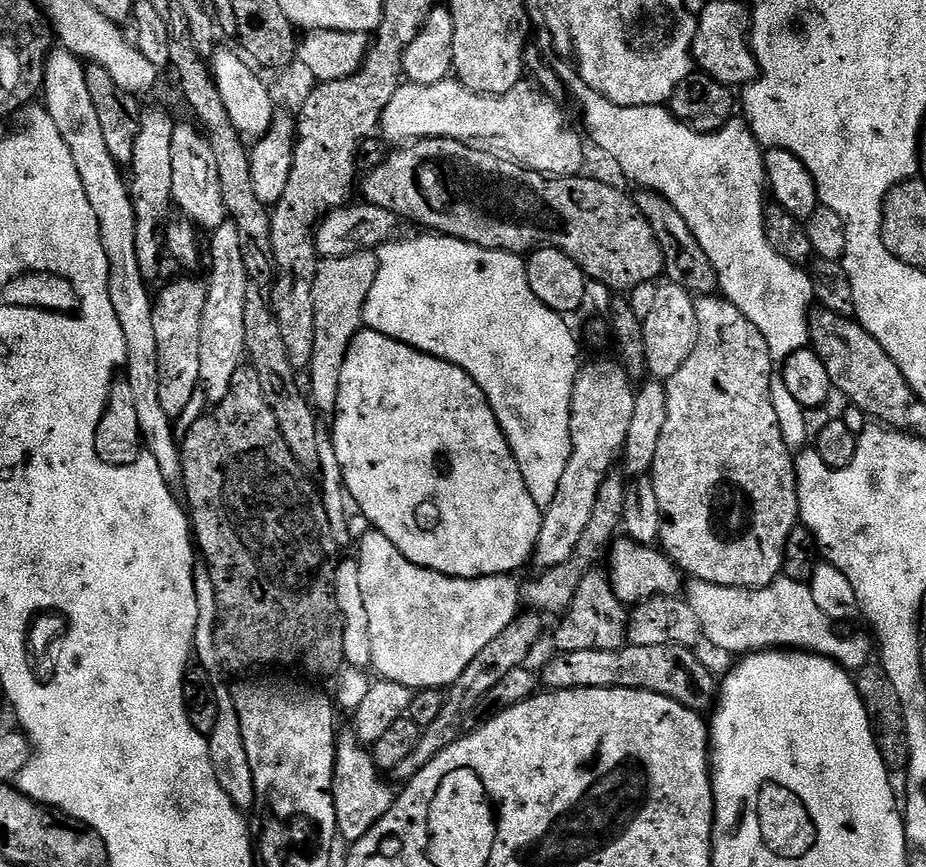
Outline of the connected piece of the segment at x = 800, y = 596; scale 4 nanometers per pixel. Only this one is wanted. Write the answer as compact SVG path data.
M777 578L764 588L727 588L692 580L686 599L694 610L705 641L724 652L751 654L765 650L803 650L830 658L849 670L869 667L872 640L858 630L852 638L842 638L836 625L814 602L809 585L799 580Z

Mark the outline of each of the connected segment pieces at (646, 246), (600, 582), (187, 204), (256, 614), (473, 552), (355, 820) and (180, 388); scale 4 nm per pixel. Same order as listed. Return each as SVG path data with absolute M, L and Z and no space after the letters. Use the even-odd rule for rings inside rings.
M430 138L429 140L414 140L408 143L405 143L403 146L397 147L400 148L397 150L389 151L386 162L382 162L382 166L378 166L372 172L367 173L362 180L362 188L364 184L364 196L363 199L367 203L373 204L374 206L380 206L382 210L390 210L396 216L399 216L401 221L408 222L408 220L413 220L416 224L421 224L421 229L427 230L432 234L439 234L442 236L453 236L458 238L462 242L470 242L474 246L482 246L486 250L498 250L499 252L515 252L517 254L531 254L535 252L536 249L540 248L557 248L558 251L561 251L562 254L568 255L584 272L585 276L589 281L594 282L597 280L600 284L605 284L608 288L613 288L613 293L616 294L628 294L631 293L632 289L642 286L643 284L651 284L653 282L659 281L661 279L662 273L664 271L664 255L662 254L662 246L658 246L658 238L654 238L654 230L650 230L650 222L646 222L646 218L642 218L642 210L638 210L635 199L631 195L627 196L620 188L615 188L612 184L603 184L600 180L591 180L588 177L588 174L577 174L574 176L545 176L542 172L535 172L529 168L523 168L520 164L516 163L515 160L509 160L507 156L503 154L497 154L491 150L485 150L480 146L473 146L471 143L465 142L463 140L447 140L446 138Z
M593 570L582 578L578 594L570 602L567 612L563 613L560 625L556 628L556 648L562 652L574 650L618 650L625 647L628 639L629 609L614 594L612 583L603 571Z
M180 122L174 130L174 147L170 150L174 165L172 198L175 207L201 229L215 230L226 219L222 202L222 182L218 182L218 161L214 158L214 150L207 135L195 123L192 124Z
M250 362L240 365L238 370L234 370L234 379L230 382L230 390L226 390L226 398L222 398L222 402L218 402L205 416L200 416L188 428L188 433L183 433L182 443L180 444L180 461L182 462L182 485L184 484L184 492L188 495L186 499L186 512L190 517L190 527L194 533L195 543L198 545L199 555L202 562L208 567L210 578L214 582L214 594L216 595L216 645L218 646L218 658L220 659L221 669L229 668L232 672L244 672L240 674L248 674L251 668L293 668L296 672L305 672L308 676L332 676L345 667L344 663L344 647L342 646L342 638L344 637L344 623L342 622L342 614L338 610L338 602L334 594L334 586L336 585L336 574L340 567L342 559L342 549L334 542L334 534L330 534L330 518L326 518L326 506L324 499L320 496L320 489L317 481L313 479L309 473L304 471L302 466L298 466L298 462L294 462L294 454L290 454L290 449L286 447L286 438L282 438L282 430L278 430L278 418L274 418L274 410L270 410L270 406L266 403L266 394L262 394L262 381L258 378L258 370L254 370L254 366Z
M364 328L350 342L350 350L346 354L346 362L342 362L342 382L338 382L338 402L334 413L336 421L332 424L330 439L334 446L334 454L338 454L338 466L342 466L344 491L351 503L360 507L360 512L369 520L375 531L386 534L402 554L410 562L423 568L434 570L443 576L453 576L459 580L473 580L479 576L507 576L519 573L524 563L533 559L538 534L542 530L543 511L530 498L530 490L526 486L526 478L522 478L522 470L510 450L508 440L504 437L502 426L478 382L466 370L454 366L437 356L420 352L416 348L406 346L386 334L376 332L372 328Z
M341 735L336 741L336 769L332 779L332 797L336 811L336 831L341 841L361 840L390 810L394 799L386 785L380 781L381 769L376 767L371 751L355 735Z
M184 274L175 280L167 281L164 289L154 296L154 334L158 341L158 398L162 401L162 410L174 422L187 410L200 388L200 371L202 370L202 310L206 310L208 286L203 279L191 280L191 275Z

